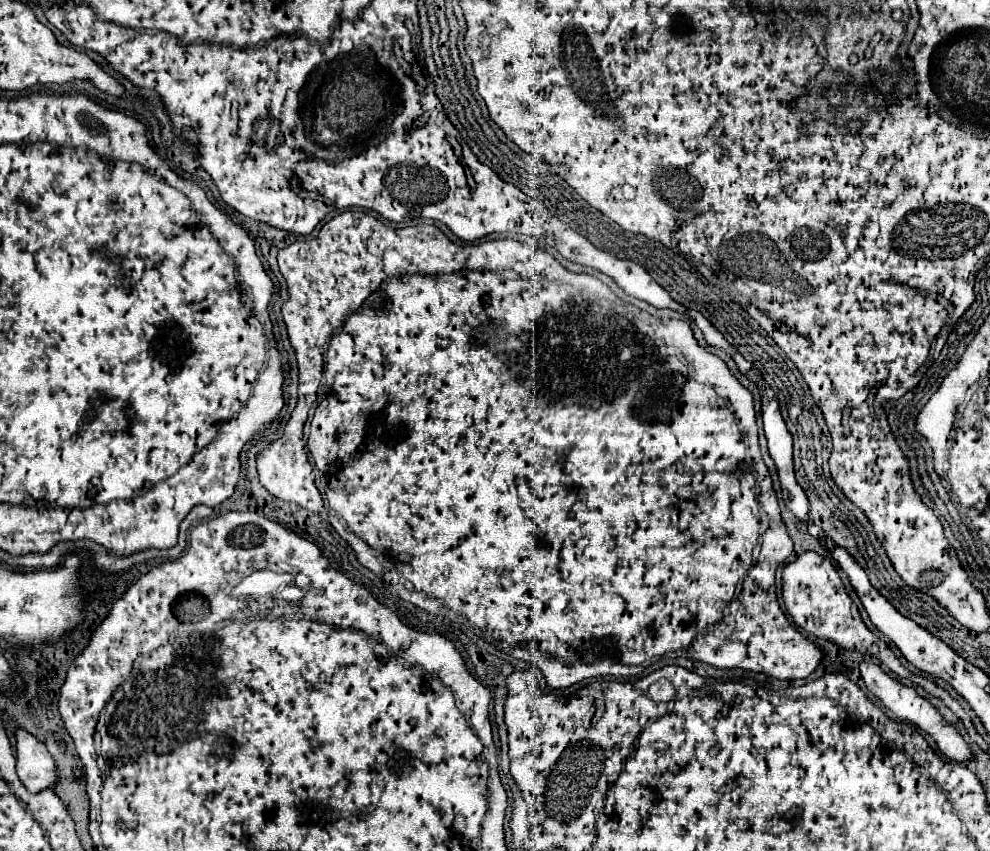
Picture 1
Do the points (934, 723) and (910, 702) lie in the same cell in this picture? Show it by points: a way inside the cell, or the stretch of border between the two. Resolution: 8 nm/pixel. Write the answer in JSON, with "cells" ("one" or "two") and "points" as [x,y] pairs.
{"cells":"one","points":[[916,715]]}

